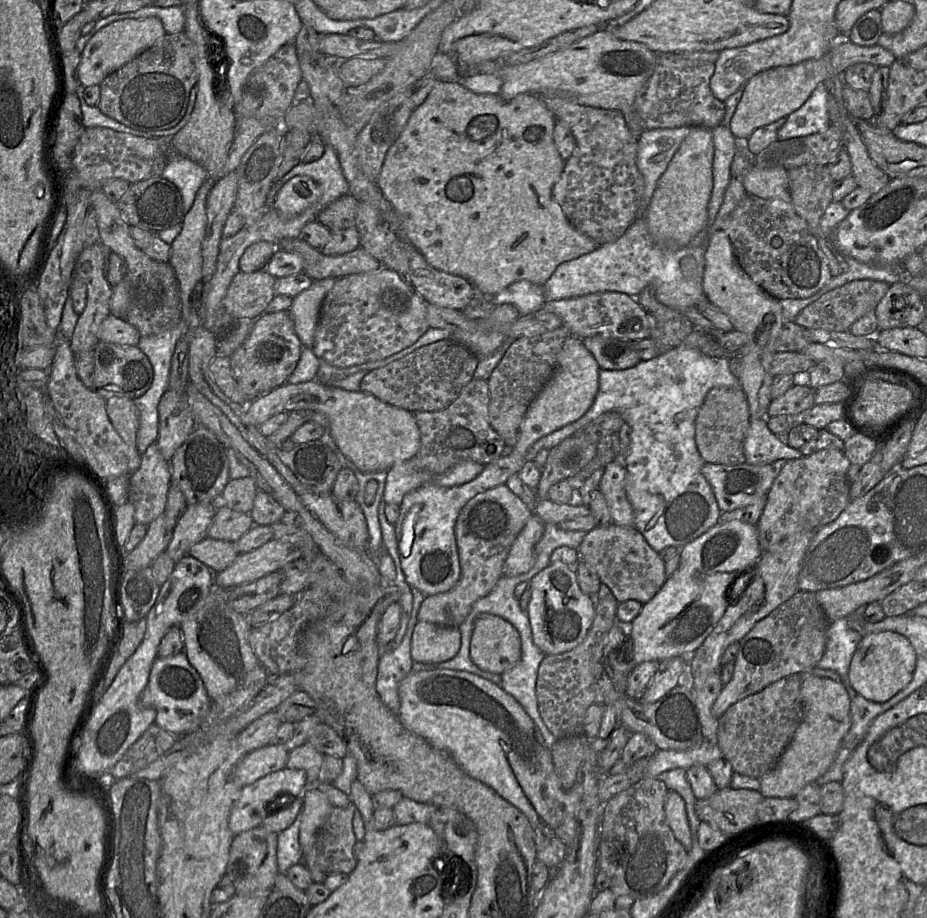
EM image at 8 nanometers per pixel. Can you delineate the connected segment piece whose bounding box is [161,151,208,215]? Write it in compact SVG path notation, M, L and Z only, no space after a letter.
M171 151L161 177L172 182L180 190L186 215L191 210L200 187L208 179L208 174L201 165Z

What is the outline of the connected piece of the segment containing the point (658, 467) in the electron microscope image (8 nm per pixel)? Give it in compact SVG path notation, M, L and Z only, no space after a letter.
M680 346L660 353L650 360L641 360L625 370L599 371L599 389L593 404L578 420L540 438L532 444L526 459L534 460L541 449L551 449L572 436L592 420L610 411L621 415L632 428L631 442L625 458L625 492L634 514L634 527L657 553L666 547L682 548L719 522L721 510L713 490L701 472L706 463L695 442L695 421L708 391L717 386L739 387L739 380L730 369L726 357L707 356L696 349Z

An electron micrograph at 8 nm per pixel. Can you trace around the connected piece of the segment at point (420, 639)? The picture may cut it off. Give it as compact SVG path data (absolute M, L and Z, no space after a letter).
M417 621L412 633L411 656L415 662L438 664L452 659L460 644L459 628Z

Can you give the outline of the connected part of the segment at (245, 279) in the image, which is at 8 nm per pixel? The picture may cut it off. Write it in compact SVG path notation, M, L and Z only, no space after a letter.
M266 270L239 271L228 287L223 307L237 320L254 321L275 297L275 285L276 278Z

